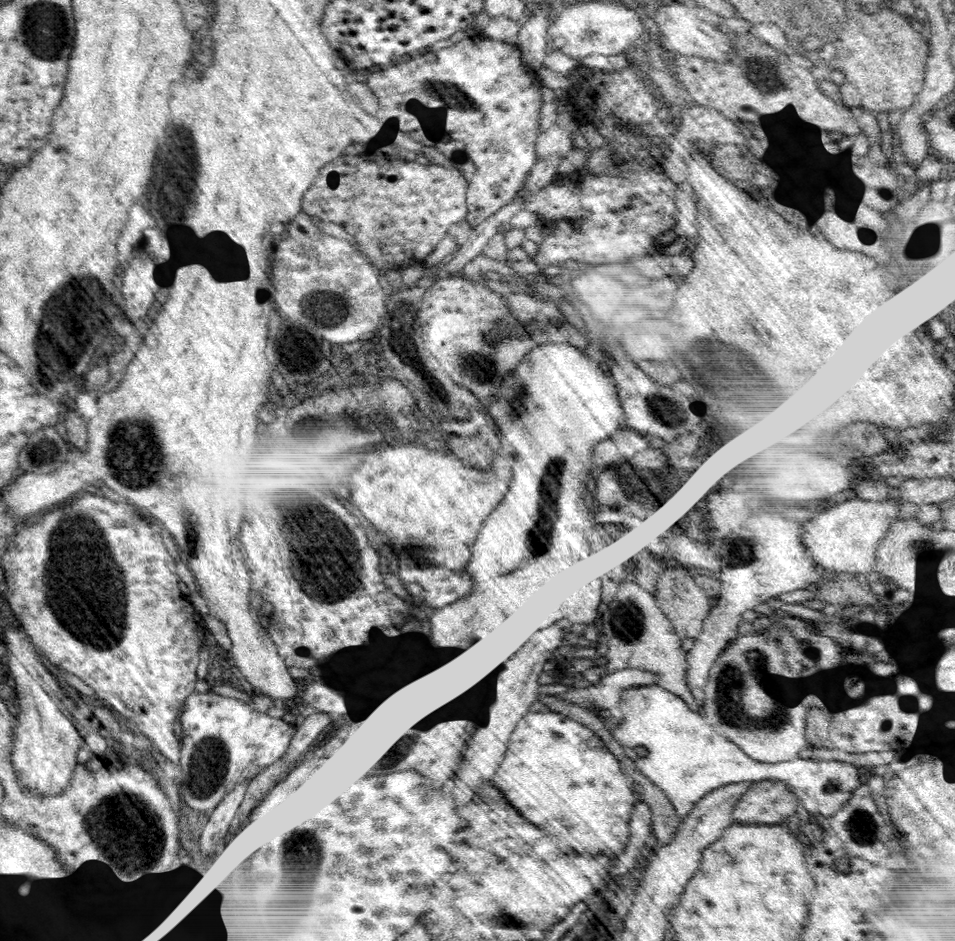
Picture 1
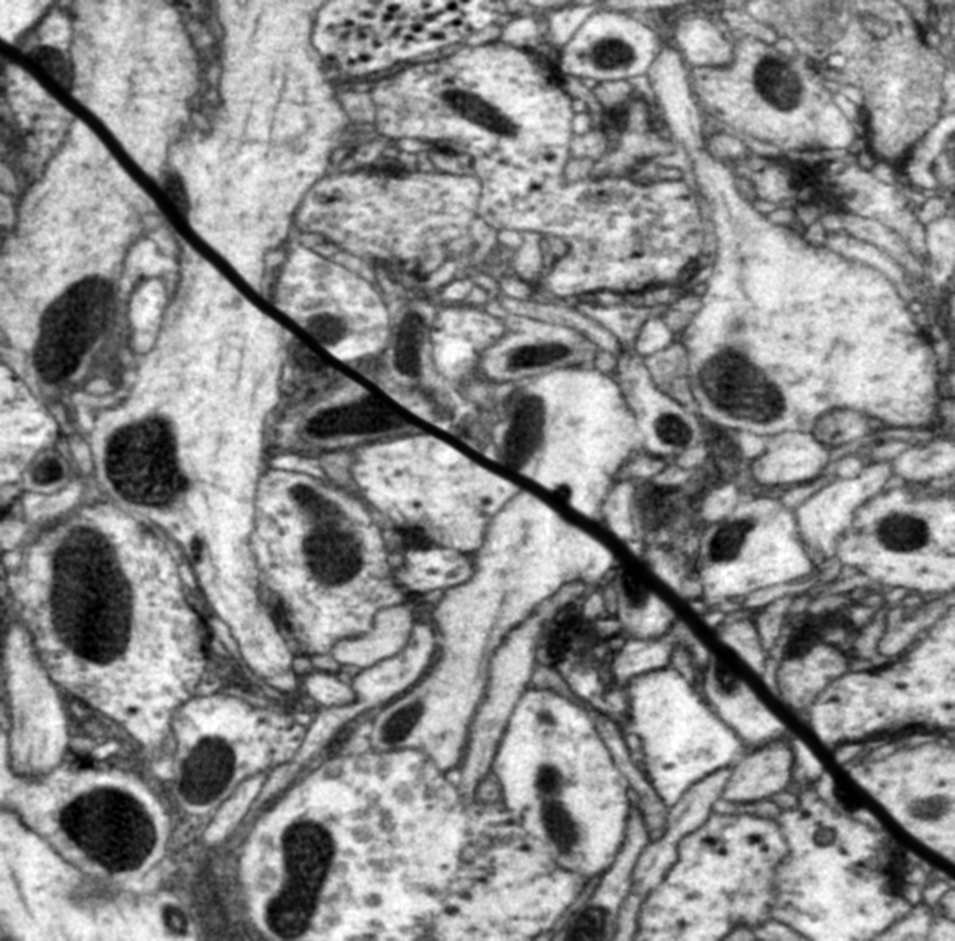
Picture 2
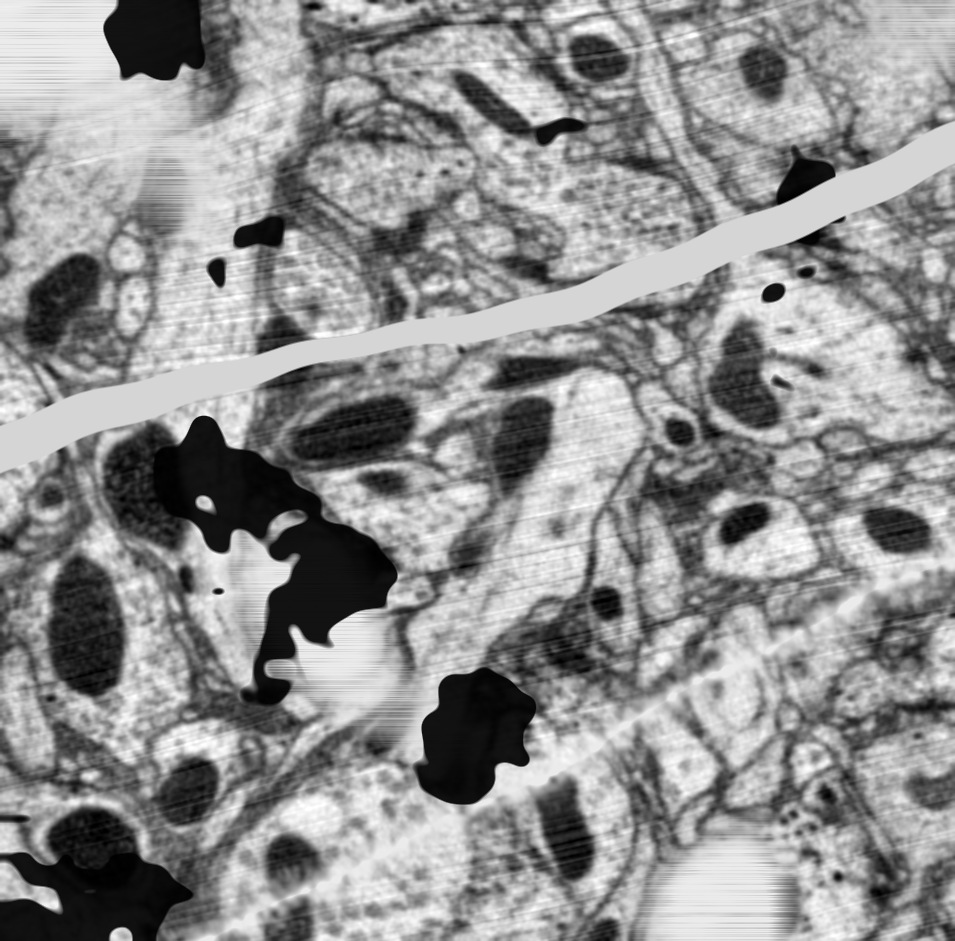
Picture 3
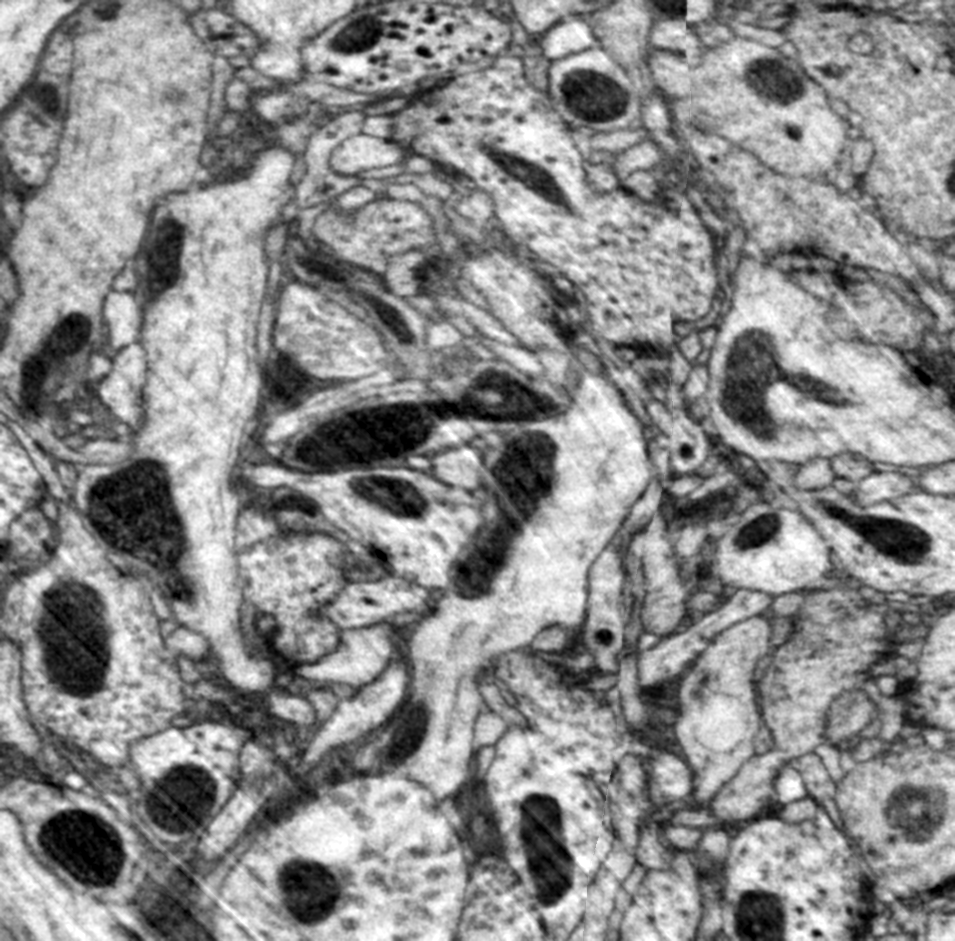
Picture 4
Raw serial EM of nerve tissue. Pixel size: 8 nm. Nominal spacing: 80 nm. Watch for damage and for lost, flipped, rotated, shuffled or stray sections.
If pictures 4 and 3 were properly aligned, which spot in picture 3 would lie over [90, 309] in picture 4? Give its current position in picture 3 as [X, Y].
[93, 249]

